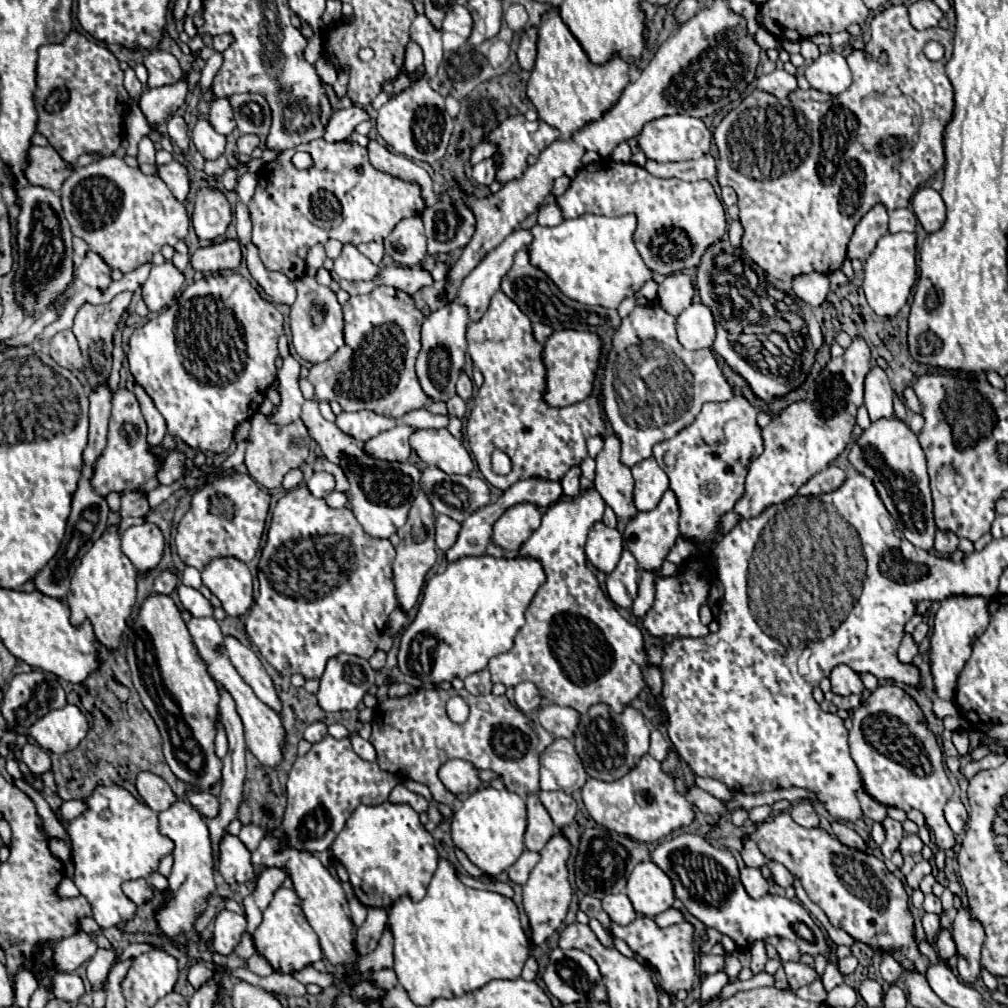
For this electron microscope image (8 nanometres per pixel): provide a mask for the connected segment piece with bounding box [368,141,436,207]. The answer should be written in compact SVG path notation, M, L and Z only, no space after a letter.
M370 141L368 151L370 151L370 163L378 171L388 173L388 175L398 177L398 179L408 181L408 183L416 183L422 191L422 199L426 201L426 205L430 207L430 205L436 203L436 195L434 195L434 189L432 189L432 179L426 173L426 169L422 169L420 165L416 165L412 159L408 159L404 155L388 151L384 145L380 145L376 141Z

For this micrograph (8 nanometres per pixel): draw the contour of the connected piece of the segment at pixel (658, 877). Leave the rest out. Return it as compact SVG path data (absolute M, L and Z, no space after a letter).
M644 861L634 869L626 885L626 895L636 913L646 917L656 917L670 909L676 899L670 877L654 861Z

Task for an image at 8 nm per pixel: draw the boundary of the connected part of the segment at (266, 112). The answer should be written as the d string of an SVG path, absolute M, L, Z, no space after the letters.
M236 93L228 97L240 133L266 137L270 129L270 107L260 93Z

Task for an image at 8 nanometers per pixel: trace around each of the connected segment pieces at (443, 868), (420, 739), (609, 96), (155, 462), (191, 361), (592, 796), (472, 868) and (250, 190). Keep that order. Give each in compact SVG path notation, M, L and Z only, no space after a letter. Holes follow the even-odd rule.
M440 859L438 869L428 885L428 893L422 901L410 901L400 897L388 913L388 929L394 937L394 971L398 983L406 989L408 997L416 1005L432 1005L440 997L462 997L476 991L492 979L518 979L526 959L530 957L528 939L520 925L518 909L512 899L494 893L466 887L458 877L450 861Z
M418 689L410 695L386 699L372 719L370 743L374 745L378 757L376 763L380 769L398 775L400 779L414 779L430 787L436 801L453 806L456 795L448 791L440 779L438 769L448 759L466 759L478 769L492 769L502 775L504 785L526 797L528 793L538 793L538 733L534 723L510 703L506 695L482 695L474 697L466 689L426 691ZM453 695L460 695L468 707L470 715L462 725L456 725L446 715L446 701Z
M550 11L542 17L538 27L538 57L528 79L526 95L534 103L538 117L560 131L562 139L570 139L572 133L584 125L600 119L610 107L616 105L624 87L628 85L628 63L614 57L606 65L594 65L576 37L560 19L558 11Z
M118 389L112 399L112 417L108 427L108 443L100 457L94 463L94 475L90 479L92 489L106 497L108 493L128 493L128 491L142 491L148 495L152 489L156 489L158 483L158 469L162 467L160 455L152 453L154 449L146 441L146 421L140 411L140 403L128 389Z
M208 273L208 275L204 275L202 279L198 279L198 281L194 281L192 285L188 285L188 287L184 289L184 293L180 295L180 299L178 299L174 305L170 305L168 309L164 309L158 317L150 319L150 321L144 323L142 327L136 327L136 329L134 329L134 333L132 333L132 337L130 337L130 351L126 353L126 357L128 357L130 371L132 371L134 379L136 379L136 383L140 383L140 385L146 389L146 393L154 399L154 405L158 407L158 411L160 411L162 417L166 419L168 431L174 433L174 435L176 435L180 441L184 441L186 445L196 447L196 449L200 449L200 451L204 451L204 453L222 453L222 451L228 449L228 445L232 443L234 429L236 429L242 421L250 419L250 417L258 411L260 403L262 403L264 397L266 397L264 391L266 391L266 389L272 385L272 381L276 379L274 361L276 361L276 357L278 357L278 337L284 333L282 323L284 323L282 313L280 313L272 303L264 301L264 299L260 297L260 293L250 285L250 281L248 281L246 277L242 277L240 273Z
M644 755L642 761L622 779L614 783L604 783L598 779L588 779L582 787L582 801L586 805L588 815L602 827L626 835L640 843L654 843L668 837L672 831L682 825L692 823L694 811L686 797L676 793L674 783L662 771L660 763Z
M456 849L456 857L458 857L460 865L462 865L462 867L472 875L472 877L476 877L476 879L486 879L486 877L482 875L482 871L480 871L476 865L472 865L472 863L466 859L466 855L464 855L462 851L458 851L458 849Z
M244 173L244 175L238 177L236 193L238 193L238 199L240 199L242 203L248 203L248 201L250 201L250 197L254 195L256 183L258 183L258 179L256 179L256 175L252 175L252 173Z

